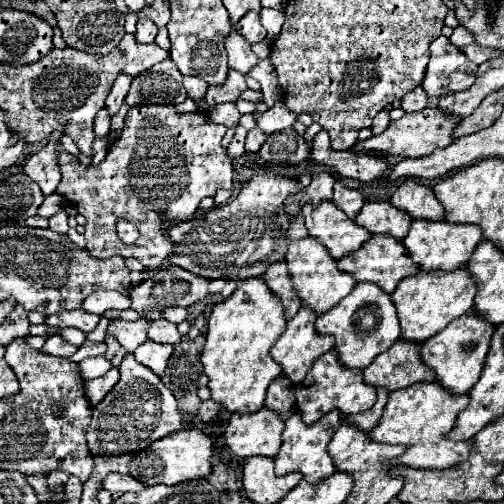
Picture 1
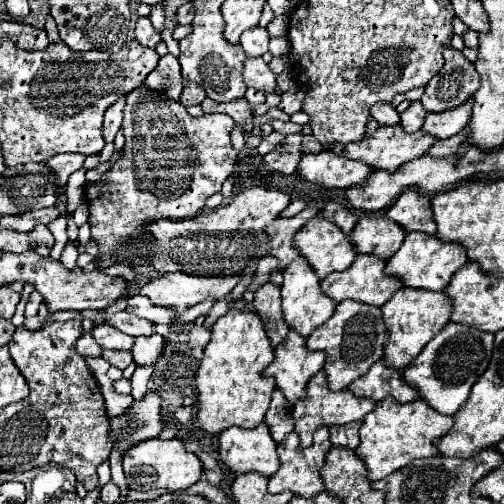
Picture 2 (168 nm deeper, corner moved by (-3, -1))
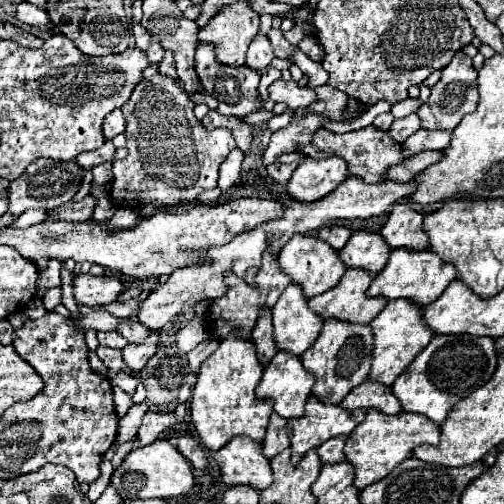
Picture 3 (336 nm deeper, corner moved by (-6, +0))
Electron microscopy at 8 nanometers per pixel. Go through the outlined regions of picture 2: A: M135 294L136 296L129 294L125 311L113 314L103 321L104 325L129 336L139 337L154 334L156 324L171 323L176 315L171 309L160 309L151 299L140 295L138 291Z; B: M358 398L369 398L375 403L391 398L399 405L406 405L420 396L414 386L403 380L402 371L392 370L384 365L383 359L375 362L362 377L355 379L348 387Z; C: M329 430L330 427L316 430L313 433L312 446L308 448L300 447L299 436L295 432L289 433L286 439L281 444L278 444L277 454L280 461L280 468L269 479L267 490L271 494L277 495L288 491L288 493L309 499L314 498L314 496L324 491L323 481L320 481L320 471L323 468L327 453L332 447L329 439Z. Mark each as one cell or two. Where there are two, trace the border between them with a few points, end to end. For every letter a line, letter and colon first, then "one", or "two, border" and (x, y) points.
A: two, border (125, 311), (148, 319), (155, 324)
B: one
C: one

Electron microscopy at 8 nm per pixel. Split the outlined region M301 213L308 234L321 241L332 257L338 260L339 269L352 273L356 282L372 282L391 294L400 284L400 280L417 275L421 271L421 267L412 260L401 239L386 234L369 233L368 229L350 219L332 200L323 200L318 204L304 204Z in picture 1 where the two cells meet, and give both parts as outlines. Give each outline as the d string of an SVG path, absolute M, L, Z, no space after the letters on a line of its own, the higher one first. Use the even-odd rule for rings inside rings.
M332 200L304 204L301 213L308 234L321 241L336 260L358 250L373 235L350 219Z
M373 234L358 250L338 260L338 265L340 270L352 273L356 282L372 282L372 284L379 285L388 294L396 289L404 277L417 275L421 271L421 267L412 260L410 252L404 247L401 239L386 234Z

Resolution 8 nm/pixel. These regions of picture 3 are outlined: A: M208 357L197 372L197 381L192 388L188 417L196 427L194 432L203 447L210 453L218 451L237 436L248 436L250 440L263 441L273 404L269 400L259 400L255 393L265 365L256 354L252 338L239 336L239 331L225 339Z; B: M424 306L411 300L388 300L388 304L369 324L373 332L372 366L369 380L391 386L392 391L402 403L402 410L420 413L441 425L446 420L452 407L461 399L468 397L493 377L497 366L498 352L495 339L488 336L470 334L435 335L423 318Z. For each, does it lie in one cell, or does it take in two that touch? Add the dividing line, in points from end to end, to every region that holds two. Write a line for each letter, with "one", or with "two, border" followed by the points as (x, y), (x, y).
A: one
B: two, border (436, 335), (401, 371), (391, 386)

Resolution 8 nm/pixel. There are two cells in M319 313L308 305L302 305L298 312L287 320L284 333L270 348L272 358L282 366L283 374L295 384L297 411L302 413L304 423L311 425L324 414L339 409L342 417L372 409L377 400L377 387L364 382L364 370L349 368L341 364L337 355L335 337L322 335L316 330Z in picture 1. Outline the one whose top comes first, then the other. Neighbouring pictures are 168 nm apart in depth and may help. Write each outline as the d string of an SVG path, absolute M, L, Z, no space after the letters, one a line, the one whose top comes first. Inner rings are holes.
M302 305L298 312L290 320L287 320L286 330L281 333L278 340L270 348L272 358L282 366L283 374L294 384L301 383L310 372L313 363L335 346L334 336L322 335L316 330L315 323L318 317L319 313L315 313L314 309L308 305Z
M329 349L310 368L308 375L299 384L295 384L297 411L302 413L304 423L311 425L324 414L339 409L342 417L362 413L372 409L377 400L377 387L364 382L364 370L349 368L341 364L336 349Z

